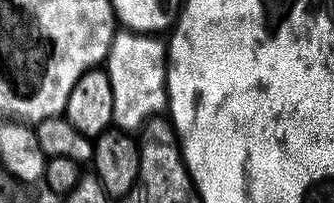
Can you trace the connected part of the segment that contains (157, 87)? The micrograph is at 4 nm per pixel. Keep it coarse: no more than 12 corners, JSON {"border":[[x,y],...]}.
{"border":[[116,31],[105,59],[116,125],[168,107],[165,44]]}

